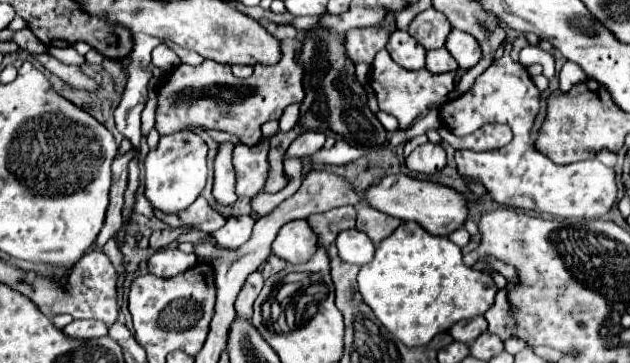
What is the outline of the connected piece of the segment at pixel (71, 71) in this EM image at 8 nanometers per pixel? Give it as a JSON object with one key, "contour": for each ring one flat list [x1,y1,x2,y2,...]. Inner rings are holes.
{"contour":[[40,53,40,55,32,55,32,57,40,65,44,65,50,73,54,73,56,77,60,77,66,85,70,85,74,89,82,89,82,91,96,91,98,89,98,83,92,77,84,75,80,71,80,67,76,67,76,65,66,65,66,63,58,61,56,57,48,55,48,53]]}

